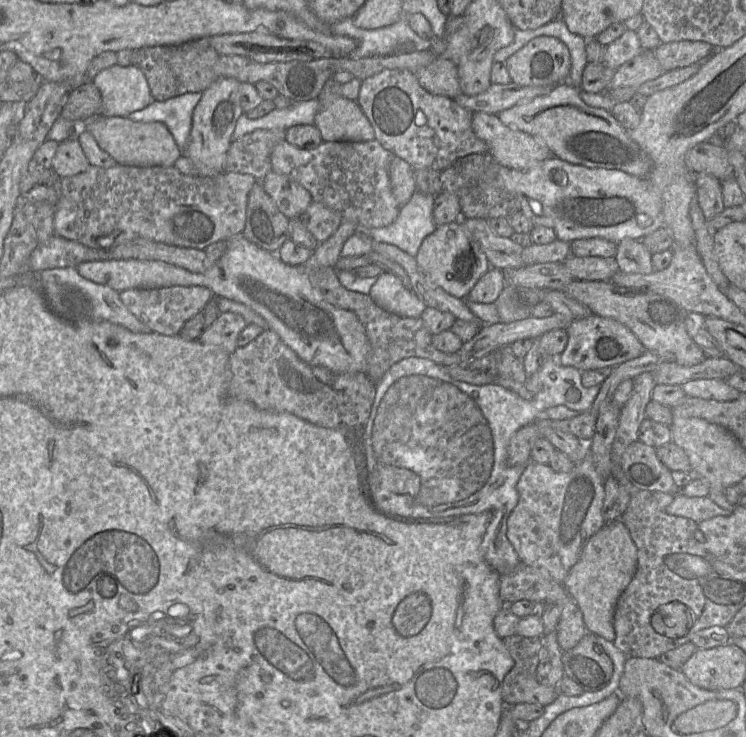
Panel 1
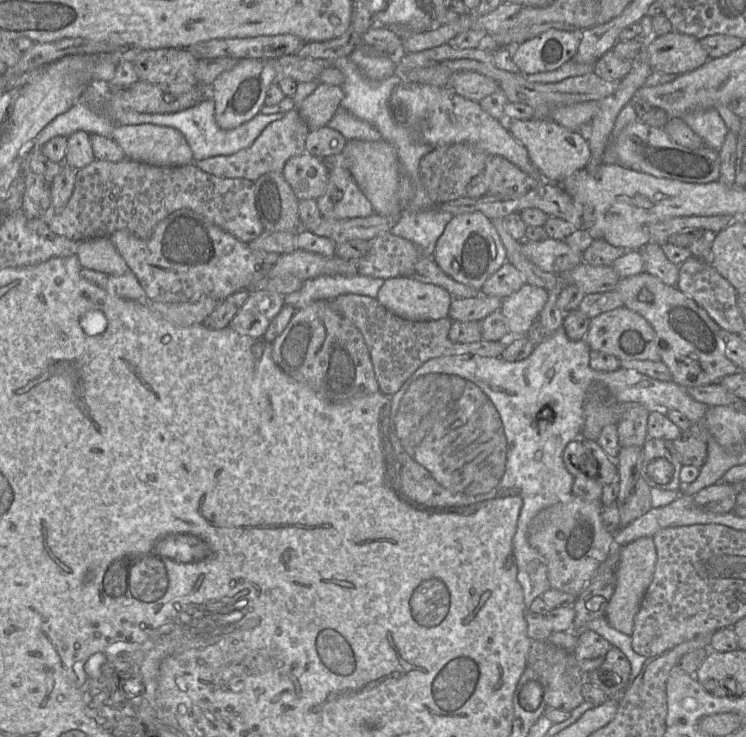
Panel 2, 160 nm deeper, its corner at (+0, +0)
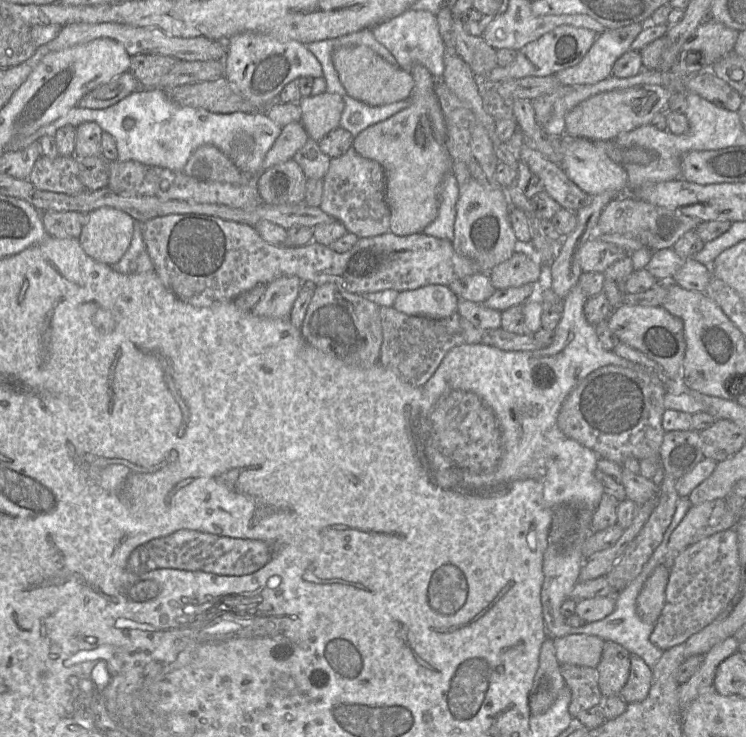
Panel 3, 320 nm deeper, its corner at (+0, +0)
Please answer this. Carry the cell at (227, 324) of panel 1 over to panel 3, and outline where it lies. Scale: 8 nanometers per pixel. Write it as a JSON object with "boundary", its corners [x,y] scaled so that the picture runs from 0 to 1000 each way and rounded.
{"boundary":[[[377,374],[358,387],[350,406],[336,418],[347,430],[386,430],[406,383],[398,374]]]}

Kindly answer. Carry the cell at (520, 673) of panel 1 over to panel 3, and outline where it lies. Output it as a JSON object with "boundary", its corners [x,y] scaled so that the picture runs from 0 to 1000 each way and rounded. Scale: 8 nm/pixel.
{"boundary":[[[752,901],[751,912],[757,929],[765,938],[761,962],[767,973],[803,957],[808,943],[803,934],[803,915],[799,906]]]}

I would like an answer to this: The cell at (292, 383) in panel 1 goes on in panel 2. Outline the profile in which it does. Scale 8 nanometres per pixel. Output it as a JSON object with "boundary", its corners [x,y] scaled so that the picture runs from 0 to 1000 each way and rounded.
{"boundary":[[[426,406],[397,421],[382,446],[363,467],[365,487],[385,510],[416,524],[442,545],[452,547],[480,536],[509,531],[485,452],[445,417],[442,407]]]}

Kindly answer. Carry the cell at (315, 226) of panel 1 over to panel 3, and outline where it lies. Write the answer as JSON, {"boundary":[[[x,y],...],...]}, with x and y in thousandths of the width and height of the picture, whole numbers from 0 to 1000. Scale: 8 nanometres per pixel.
{"boundary":[[[471,198],[464,209],[444,217],[434,240],[429,281],[481,323],[505,320],[521,315],[523,311],[524,289],[516,270],[516,256],[515,228],[505,218],[484,212]]]}

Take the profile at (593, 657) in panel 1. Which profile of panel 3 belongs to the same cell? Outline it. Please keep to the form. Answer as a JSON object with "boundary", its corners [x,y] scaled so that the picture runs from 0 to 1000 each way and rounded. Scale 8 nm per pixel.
{"boundary":[[[845,886],[845,898],[842,923],[830,942],[840,955],[865,950],[874,925],[874,908],[862,894]]]}

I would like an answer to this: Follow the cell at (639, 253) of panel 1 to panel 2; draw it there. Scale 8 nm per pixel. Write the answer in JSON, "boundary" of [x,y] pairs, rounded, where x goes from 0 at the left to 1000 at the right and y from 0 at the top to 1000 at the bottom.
{"boundary":[[[871,328],[859,339],[863,369],[882,376],[897,388],[908,388],[910,361],[901,357],[881,330]]]}

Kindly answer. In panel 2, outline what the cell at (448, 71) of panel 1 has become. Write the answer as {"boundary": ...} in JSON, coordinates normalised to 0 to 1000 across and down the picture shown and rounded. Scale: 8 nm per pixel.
{"boundary":[[[631,96],[607,98],[599,117],[635,138],[643,138],[651,130],[672,122],[661,107]]]}

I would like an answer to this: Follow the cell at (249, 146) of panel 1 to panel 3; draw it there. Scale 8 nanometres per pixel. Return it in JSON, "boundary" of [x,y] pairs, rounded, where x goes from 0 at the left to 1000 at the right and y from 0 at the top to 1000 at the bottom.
{"boundary":[[[390,166],[378,172],[375,183],[355,210],[350,233],[391,216],[414,187],[403,166]]]}

